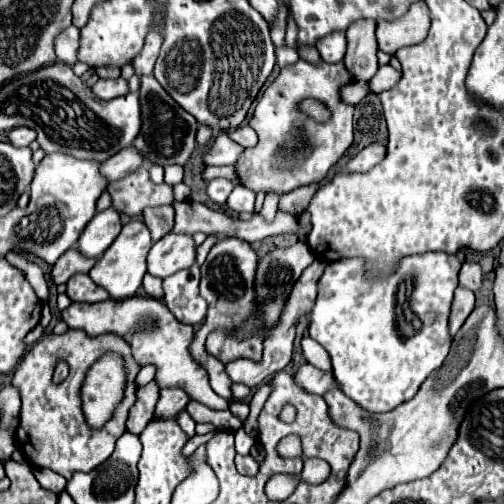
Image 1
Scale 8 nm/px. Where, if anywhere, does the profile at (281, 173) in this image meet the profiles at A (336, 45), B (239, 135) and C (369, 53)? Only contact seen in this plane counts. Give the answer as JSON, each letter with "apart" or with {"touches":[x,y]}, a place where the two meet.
{"A":{"touches":[330,63]},"B":{"touches":[256,134]},"C":{"touches":[346,70]}}

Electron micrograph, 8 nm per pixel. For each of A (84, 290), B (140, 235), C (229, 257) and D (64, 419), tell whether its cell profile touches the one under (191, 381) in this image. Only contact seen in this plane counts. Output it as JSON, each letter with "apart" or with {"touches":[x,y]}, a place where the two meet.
{"A":{"touches":[90,302]},"B":{"touches":[124,298]},"C":{"touches":[190,350]},"D":{"touches":[111,332]}}

